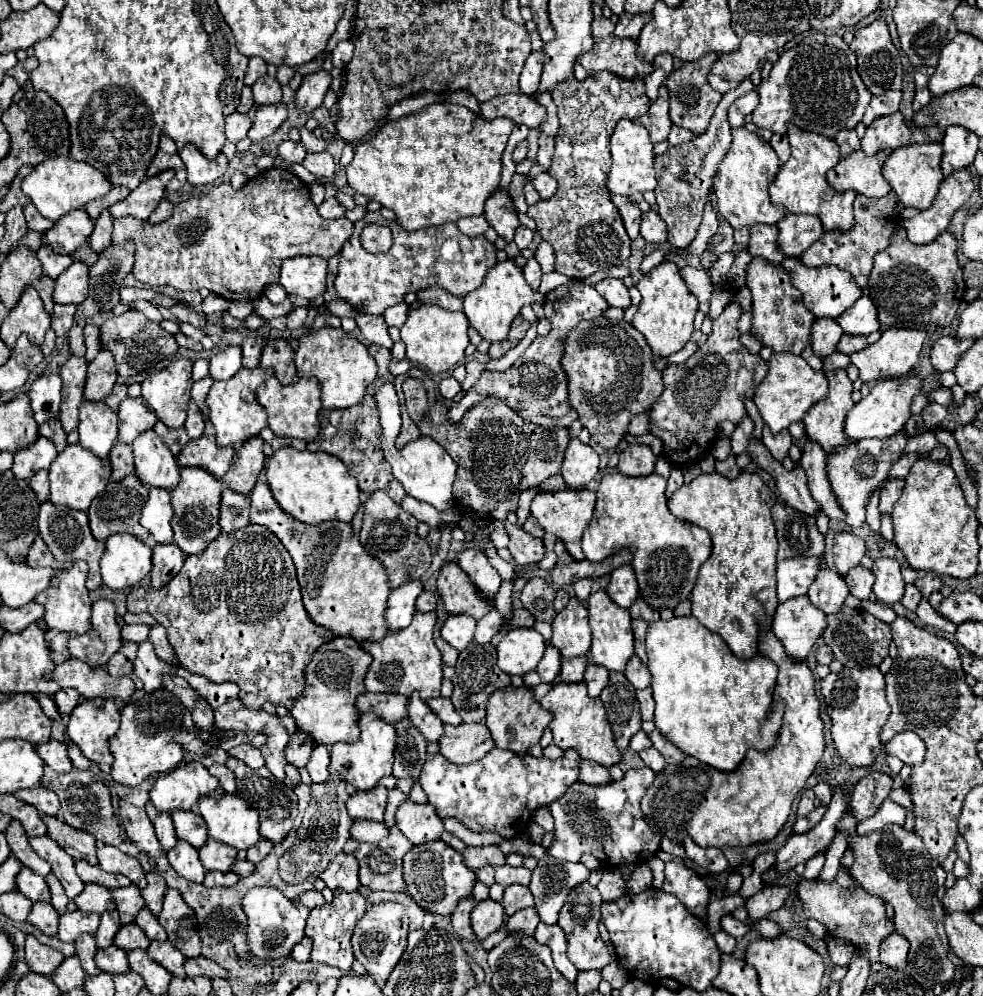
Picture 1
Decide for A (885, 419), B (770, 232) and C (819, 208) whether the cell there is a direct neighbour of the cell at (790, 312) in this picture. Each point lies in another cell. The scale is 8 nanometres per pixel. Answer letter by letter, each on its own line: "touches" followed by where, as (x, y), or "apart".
A: apart
B: touches (767, 260)
C: apart

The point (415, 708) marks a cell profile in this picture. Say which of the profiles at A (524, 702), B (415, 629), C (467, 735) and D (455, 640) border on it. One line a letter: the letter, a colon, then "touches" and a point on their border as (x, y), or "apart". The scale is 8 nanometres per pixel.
A: apart
B: touches (418, 695)
C: touches (442, 733)
D: apart

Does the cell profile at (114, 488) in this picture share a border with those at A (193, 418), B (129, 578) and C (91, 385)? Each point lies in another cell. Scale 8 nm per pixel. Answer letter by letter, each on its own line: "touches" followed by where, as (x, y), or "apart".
A: apart
B: touches (127, 533)
C: apart

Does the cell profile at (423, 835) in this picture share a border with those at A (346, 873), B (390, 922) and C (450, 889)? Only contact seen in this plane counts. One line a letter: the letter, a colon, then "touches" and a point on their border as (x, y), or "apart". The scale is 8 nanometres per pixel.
A: apart
B: apart
C: touches (426, 841)

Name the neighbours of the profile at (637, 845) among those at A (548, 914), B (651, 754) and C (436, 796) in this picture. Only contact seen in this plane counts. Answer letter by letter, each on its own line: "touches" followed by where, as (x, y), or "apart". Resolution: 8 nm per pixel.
A: touches (567, 861)
B: touches (651, 769)
C: touches (563, 793)

